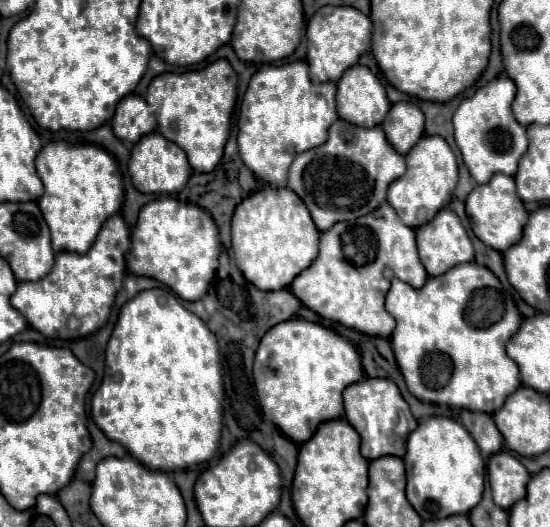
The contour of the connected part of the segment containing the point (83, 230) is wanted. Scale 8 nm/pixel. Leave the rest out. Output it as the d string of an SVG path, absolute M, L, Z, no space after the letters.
M52 141L38 153L36 171L44 183L44 195L38 199L38 205L52 233L52 249L56 253L88 251L104 219L118 213L124 201L122 175L114 157L98 145L70 145L66 141Z

